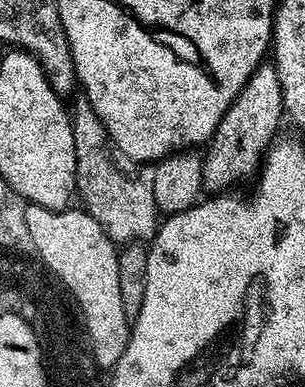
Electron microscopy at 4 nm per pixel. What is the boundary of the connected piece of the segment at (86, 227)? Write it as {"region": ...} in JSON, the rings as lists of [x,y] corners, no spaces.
{"region":[[[27,203],[23,207],[23,223],[28,226],[41,257],[45,257],[46,263],[51,263],[52,269],[59,271],[62,279],[67,279],[89,309],[97,367],[113,369],[121,361],[121,353],[125,353],[129,334],[129,321],[121,305],[121,288],[117,282],[119,253],[105,229],[101,229],[87,210],[71,210],[54,211],[36,203]]]}

